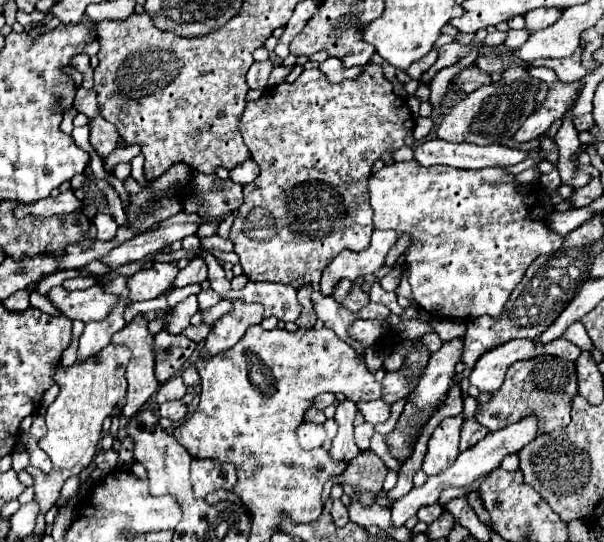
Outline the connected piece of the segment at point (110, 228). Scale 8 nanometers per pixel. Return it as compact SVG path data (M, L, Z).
M96 214L94 226L98 228L96 240L112 240L116 236L116 230L118 230L118 224L114 222L114 218L110 214Z

